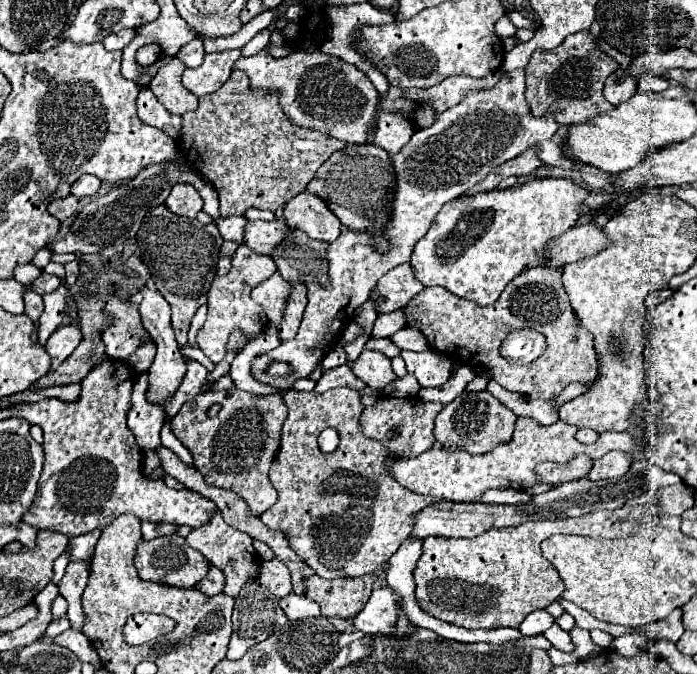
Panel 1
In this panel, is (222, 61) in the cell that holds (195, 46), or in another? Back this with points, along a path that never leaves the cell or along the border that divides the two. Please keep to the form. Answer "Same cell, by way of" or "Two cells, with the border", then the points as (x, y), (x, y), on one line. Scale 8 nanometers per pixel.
Two cells, with the border (186, 67), (199, 67), (203, 63), (203, 58), (205, 54)

